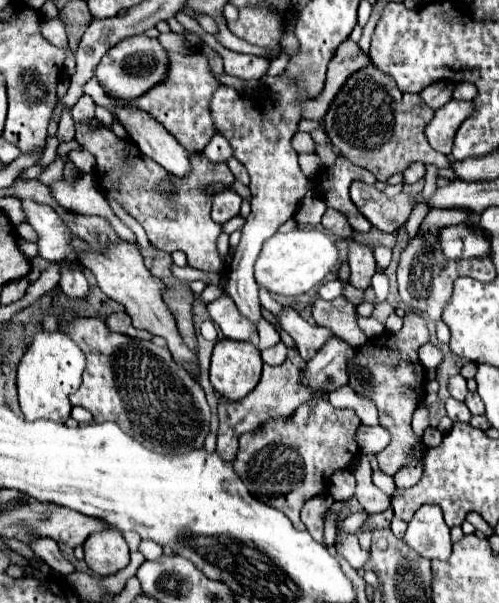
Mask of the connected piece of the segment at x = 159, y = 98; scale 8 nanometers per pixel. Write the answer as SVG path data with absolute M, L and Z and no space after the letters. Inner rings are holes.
M168 52L168 70L166 70L164 80L134 100L114 100L110 96L106 96L106 92L98 86L96 80L90 80L84 84L84 92L90 94L98 106L104 106L114 116L116 122L118 122L116 110L122 106L132 106L132 108L144 110L156 122L160 122L192 154L202 152L204 146L208 144L208 140L216 134L214 118L210 114L210 102L212 102L212 96L216 90L218 90L218 84L214 80L214 74L210 68L210 54L206 54L206 52L192 52L192 54Z

